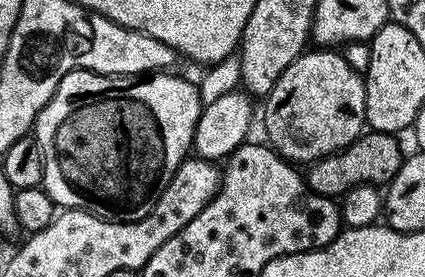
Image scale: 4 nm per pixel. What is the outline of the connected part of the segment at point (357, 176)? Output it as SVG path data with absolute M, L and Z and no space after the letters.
M368 130L354 142L350 142L350 146L312 161L306 168L310 190L314 190L314 194L342 198L350 189L360 184L387 185L388 181L394 178L394 174L398 174L406 155L405 149L400 149L400 144L396 140L399 139L393 133Z

